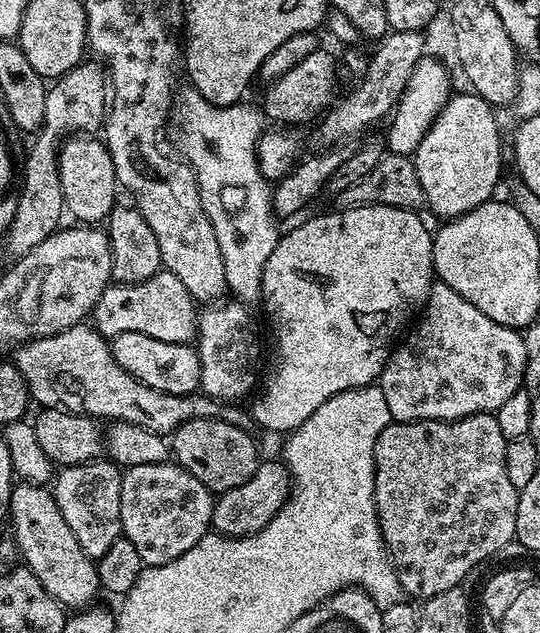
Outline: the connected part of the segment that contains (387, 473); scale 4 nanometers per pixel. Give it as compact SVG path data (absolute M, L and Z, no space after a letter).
M473 413L467 417L461 417L458 421L395 421L391 420L390 424L384 427L384 431L380 431L380 435L374 444L374 510L378 516L378 526L382 532L382 538L386 544L386 554L390 557L390 561L394 565L396 571L396 579L400 579L400 587L403 594L407 598L418 597L417 599L425 599L440 595L440 591L448 591L449 589L459 588L463 584L462 580L477 567L481 561L486 561L489 557L494 557L509 541L515 540L514 532L516 531L516 515L518 514L518 494L520 490L512 487L512 482L508 479L508 470L504 467L504 451L506 450L507 441L504 439L503 433L500 431L500 423L494 413Z

